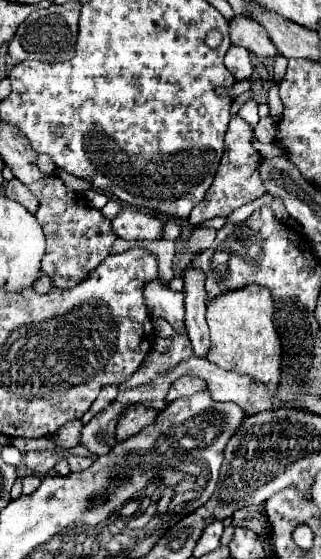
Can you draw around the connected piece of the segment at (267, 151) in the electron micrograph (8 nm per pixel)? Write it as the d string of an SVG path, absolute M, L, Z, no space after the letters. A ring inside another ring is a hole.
M253 138L253 144L256 150L260 152L260 155L264 158L271 158L276 156L285 156L286 157L286 150L284 150L281 146L278 146L275 142L263 144L258 142L256 138Z

